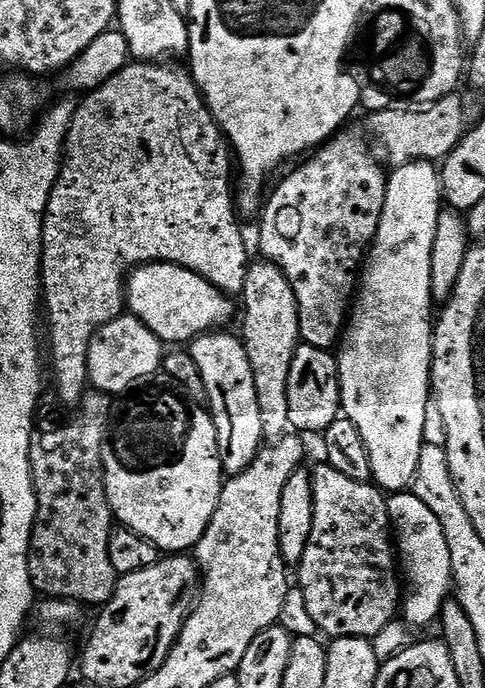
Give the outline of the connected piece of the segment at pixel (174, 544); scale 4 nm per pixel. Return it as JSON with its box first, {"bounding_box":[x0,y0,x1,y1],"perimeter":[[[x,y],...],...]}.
{"bounding_box":[102,403,226,554],"perimeter":[[[203,403],[196,407],[188,456],[184,456],[180,468],[164,468],[164,472],[152,472],[152,476],[128,476],[128,472],[120,472],[112,452],[103,449],[102,458],[108,505],[123,527],[134,530],[134,534],[146,538],[164,554],[184,554],[195,549],[202,534],[206,534],[206,526],[210,526],[210,518],[214,518],[226,479],[212,413]]]}

